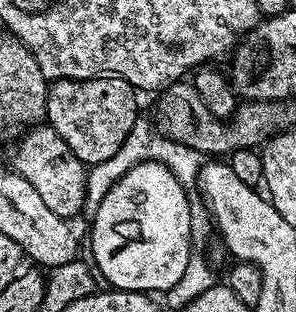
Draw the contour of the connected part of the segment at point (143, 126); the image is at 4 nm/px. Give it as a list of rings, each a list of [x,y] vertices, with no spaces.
[[[146,118],[138,119],[132,126],[128,138],[124,138],[124,142],[120,142],[120,150],[116,150],[116,154],[112,154],[112,158],[108,158],[99,164],[89,165],[86,174],[86,204],[91,209],[101,206],[104,202],[104,194],[108,194],[108,190],[112,190],[112,186],[116,186],[116,182],[120,182],[120,178],[124,178],[124,174],[128,174],[128,170],[132,170],[132,166],[142,164],[145,160],[154,160],[158,164],[170,168],[172,174],[180,182],[180,186],[184,186],[188,190],[197,185],[198,176],[202,172],[204,163],[203,153],[185,148],[183,144],[170,138],[166,138],[166,141],[159,148],[154,148],[155,125],[151,124],[146,121]]]

